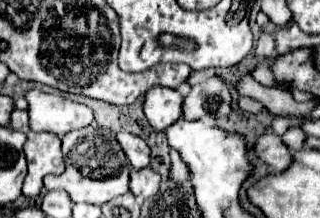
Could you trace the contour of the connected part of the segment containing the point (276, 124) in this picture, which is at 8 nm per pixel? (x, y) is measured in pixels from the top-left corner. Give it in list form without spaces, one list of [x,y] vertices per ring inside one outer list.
[[[278,117],[278,119],[272,121],[270,131],[276,133],[276,135],[282,135],[290,125],[300,125],[300,123],[302,123],[302,119],[282,119],[282,117]]]

